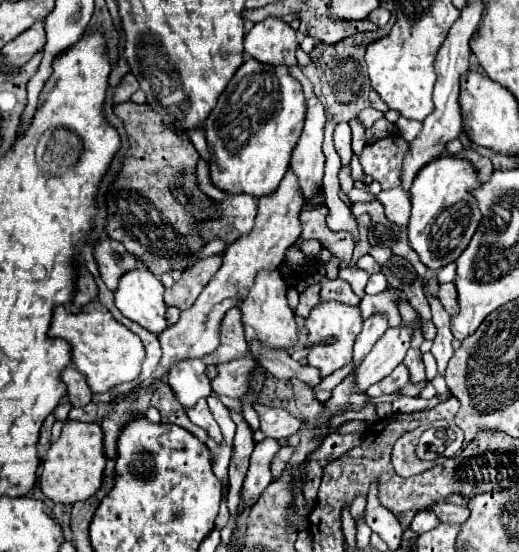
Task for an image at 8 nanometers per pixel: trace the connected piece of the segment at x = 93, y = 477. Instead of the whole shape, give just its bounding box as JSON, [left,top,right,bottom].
[41,422,105,504]

